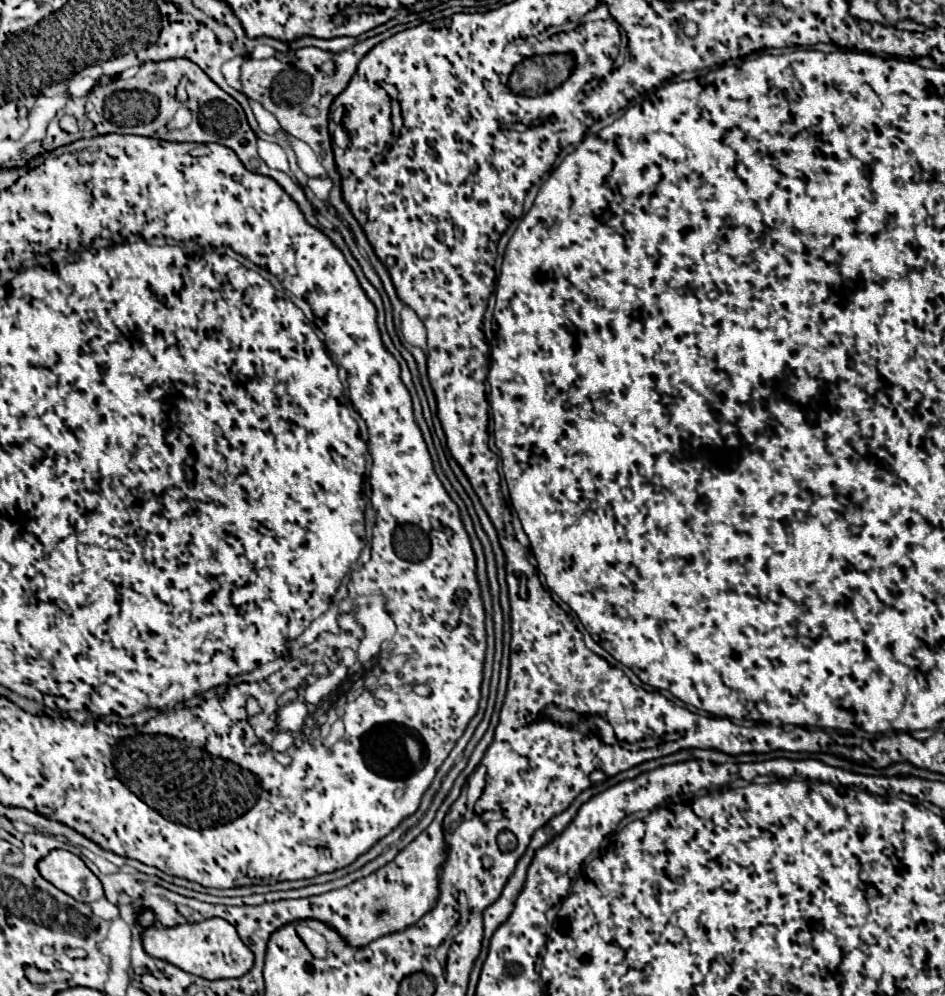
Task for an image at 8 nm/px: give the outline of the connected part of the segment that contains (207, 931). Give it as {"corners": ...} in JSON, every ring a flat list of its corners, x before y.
{"corners":[[144,908,138,912,136,924,140,928,148,928,142,934,144,940,144,950,160,960,166,960,184,972,196,974,206,980,222,980,222,978,240,978,244,976,252,966,254,966,254,954,248,946,244,946,242,938,238,936,236,928,226,922,224,918,210,918,198,924,180,924,176,928,164,928,164,926,154,926,156,916,152,910]]}

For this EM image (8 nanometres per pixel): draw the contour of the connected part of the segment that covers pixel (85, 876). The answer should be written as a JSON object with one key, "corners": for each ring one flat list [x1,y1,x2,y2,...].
{"corners":[[52,850,38,862,38,870,42,878,46,878,56,888,74,896,80,902,96,902,104,896,102,882,78,856,70,852]]}

